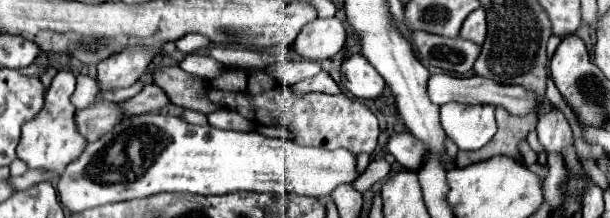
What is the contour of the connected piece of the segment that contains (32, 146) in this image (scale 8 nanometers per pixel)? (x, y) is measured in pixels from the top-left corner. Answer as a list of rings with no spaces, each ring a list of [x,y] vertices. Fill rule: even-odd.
[[[60,71],[46,93],[42,111],[34,119],[22,125],[22,137],[16,153],[18,153],[18,159],[22,159],[28,167],[44,167],[44,169],[54,169],[62,173],[66,165],[72,163],[88,145],[88,141],[82,139],[82,135],[78,135],[78,129],[74,129],[76,107],[70,101],[74,87],[76,87],[76,77],[70,71]]]

